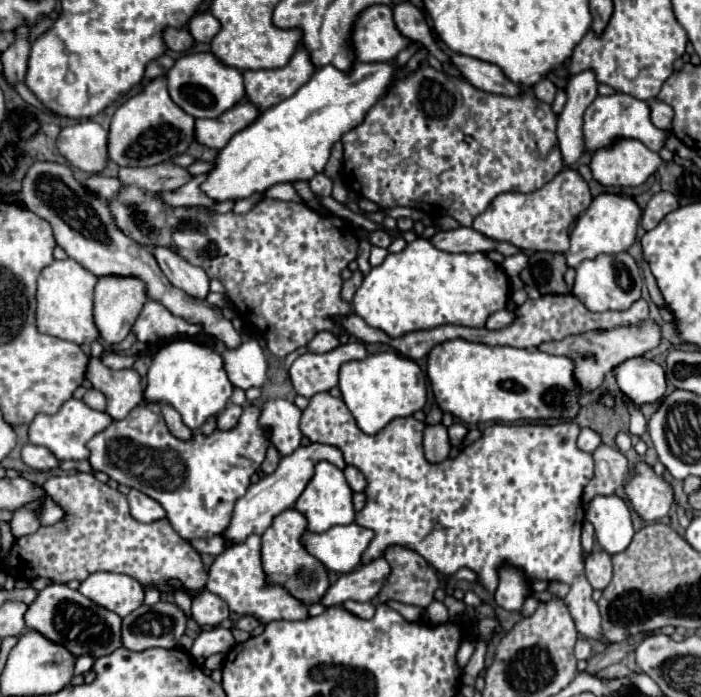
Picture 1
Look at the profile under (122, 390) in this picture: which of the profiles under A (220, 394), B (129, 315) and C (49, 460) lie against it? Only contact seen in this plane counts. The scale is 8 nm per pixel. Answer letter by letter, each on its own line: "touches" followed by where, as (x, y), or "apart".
A: touches (143, 392)
B: apart
C: apart

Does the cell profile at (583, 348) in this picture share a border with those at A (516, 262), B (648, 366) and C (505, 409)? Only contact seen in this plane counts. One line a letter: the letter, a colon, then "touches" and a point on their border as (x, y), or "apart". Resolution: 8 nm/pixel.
A: apart
B: touches (627, 359)
C: touches (572, 365)

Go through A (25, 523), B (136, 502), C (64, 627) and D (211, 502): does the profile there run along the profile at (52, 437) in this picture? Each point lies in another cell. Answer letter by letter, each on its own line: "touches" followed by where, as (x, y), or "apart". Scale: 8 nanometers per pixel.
A: apart
B: apart
C: apart
D: touches (94, 436)

